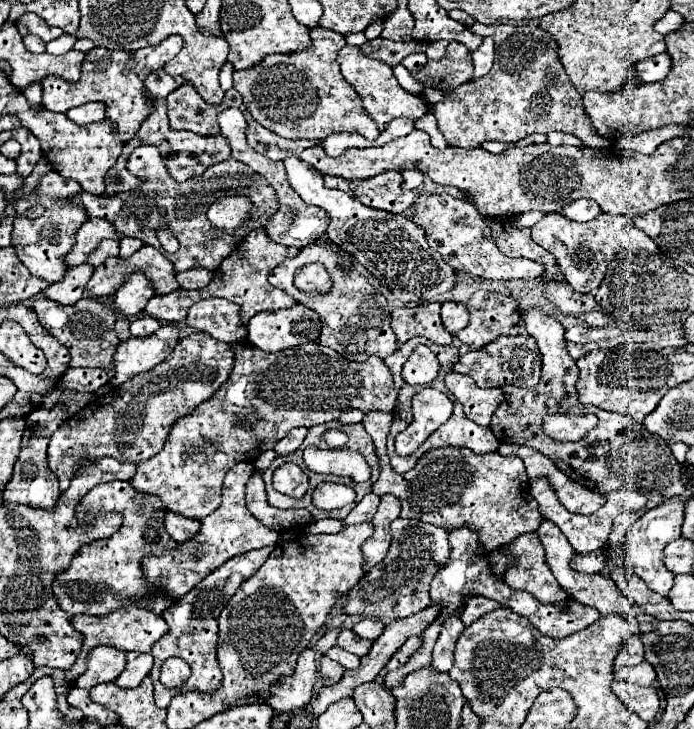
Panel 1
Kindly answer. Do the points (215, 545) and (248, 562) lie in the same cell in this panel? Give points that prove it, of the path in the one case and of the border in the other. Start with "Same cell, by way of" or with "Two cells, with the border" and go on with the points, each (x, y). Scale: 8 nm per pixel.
Two cells, with the border (174, 600), (184, 598), (184, 595), (194, 589), (202, 579), (205, 579), (210, 573), (217, 571), (232, 557), (253, 551), (254, 549), (274, 546)

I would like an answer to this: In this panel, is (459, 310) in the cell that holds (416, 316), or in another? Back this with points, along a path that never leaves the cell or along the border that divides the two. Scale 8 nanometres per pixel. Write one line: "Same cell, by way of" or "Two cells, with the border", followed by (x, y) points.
Two cells, with the border (441, 304), (442, 323), (444, 324), (446, 331), (448, 331), (448, 333), (451, 333), (454, 336)

